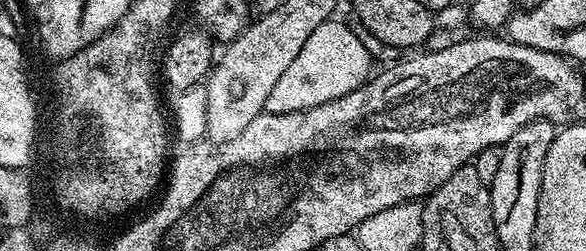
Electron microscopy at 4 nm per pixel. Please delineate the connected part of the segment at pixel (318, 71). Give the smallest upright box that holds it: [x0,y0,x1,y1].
[268,19,372,113]

